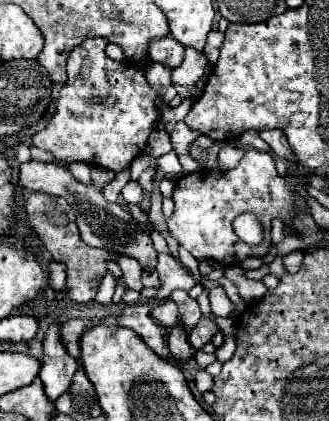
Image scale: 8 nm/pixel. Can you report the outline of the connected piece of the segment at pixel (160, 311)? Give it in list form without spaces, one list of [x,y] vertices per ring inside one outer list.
[[[166,299],[162,305],[154,307],[150,315],[152,315],[152,319],[156,319],[160,325],[170,327],[172,323],[176,323],[180,311],[178,311],[178,305],[176,305],[172,299]]]

